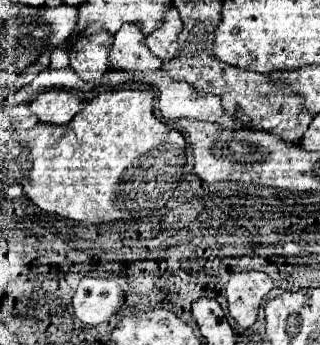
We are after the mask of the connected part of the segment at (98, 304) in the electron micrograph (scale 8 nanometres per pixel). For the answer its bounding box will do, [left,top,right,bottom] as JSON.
[73,276,123,324]

